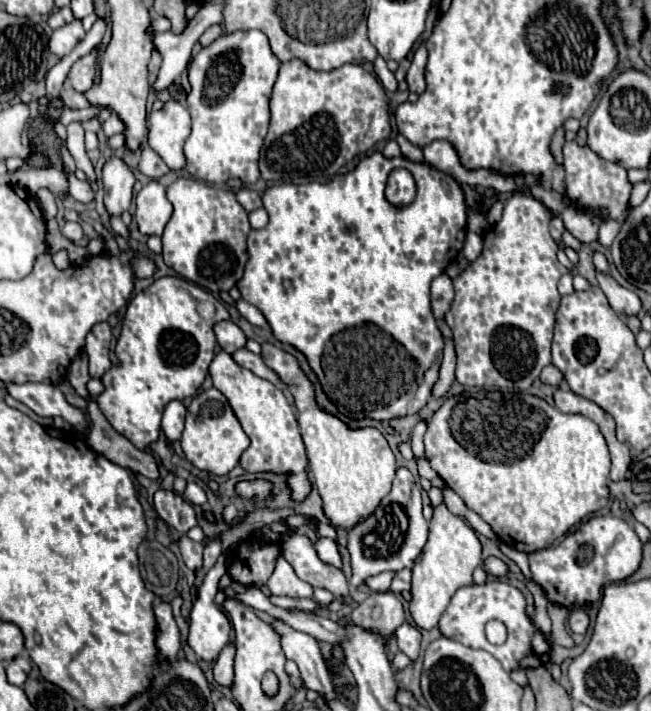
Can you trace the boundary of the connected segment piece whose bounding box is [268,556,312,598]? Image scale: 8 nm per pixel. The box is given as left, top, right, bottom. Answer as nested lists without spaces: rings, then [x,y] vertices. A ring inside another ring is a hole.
[[[282,556],[276,560],[274,572],[268,578],[268,588],[276,596],[290,596],[290,598],[310,598],[312,596],[312,586],[302,582],[294,574],[292,566]]]

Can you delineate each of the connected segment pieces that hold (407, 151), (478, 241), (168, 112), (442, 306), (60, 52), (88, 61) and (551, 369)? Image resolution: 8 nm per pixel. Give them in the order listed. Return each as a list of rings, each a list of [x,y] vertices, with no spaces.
[[[398,134],[398,144],[400,144],[400,148],[402,148],[402,156],[404,158],[410,158],[410,160],[414,160],[414,162],[422,162],[424,160],[424,154],[422,154],[422,148],[418,148],[418,146],[414,146],[414,144],[410,144],[404,136],[400,136]]]
[[[468,232],[464,248],[462,248],[462,256],[468,262],[474,262],[474,258],[478,258],[480,252],[482,252],[482,238],[478,234],[474,234],[474,232]]]
[[[168,100],[160,110],[148,116],[148,144],[168,164],[170,170],[182,170],[186,160],[182,146],[190,136],[190,114],[186,106]]]
[[[442,272],[438,278],[432,280],[432,310],[436,318],[444,318],[446,310],[450,308],[452,298],[454,298],[452,278],[446,272]]]
[[[74,20],[74,22],[70,22],[70,24],[66,24],[66,26],[62,26],[62,28],[58,28],[58,30],[52,32],[50,44],[48,44],[48,46],[50,46],[50,52],[56,54],[58,58],[62,58],[62,56],[66,56],[80,40],[84,40],[84,36],[86,36],[86,30],[84,30],[82,22],[80,22],[80,20]]]
[[[90,54],[90,56],[80,58],[80,60],[72,66],[72,70],[70,70],[70,74],[68,74],[68,82],[72,84],[72,88],[74,88],[76,92],[86,92],[86,90],[92,88],[94,60],[96,60],[96,56]]]
[[[548,364],[548,366],[542,370],[542,374],[540,374],[540,380],[542,380],[544,384],[550,384],[550,386],[558,386],[558,384],[564,380],[564,376],[562,376],[562,372],[560,372],[556,366]]]

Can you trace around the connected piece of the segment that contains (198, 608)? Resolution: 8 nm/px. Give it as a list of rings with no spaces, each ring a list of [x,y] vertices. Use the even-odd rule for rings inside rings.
[[[220,556],[216,560],[216,564],[212,566],[212,570],[204,576],[204,582],[198,590],[198,596],[196,596],[196,602],[192,606],[192,612],[190,612],[190,632],[188,632],[188,646],[196,652],[198,658],[206,660],[206,662],[214,662],[220,654],[220,650],[228,644],[230,640],[230,620],[228,616],[214,604],[214,596],[216,596],[216,590],[218,590],[218,580],[222,574],[226,574],[226,556]]]

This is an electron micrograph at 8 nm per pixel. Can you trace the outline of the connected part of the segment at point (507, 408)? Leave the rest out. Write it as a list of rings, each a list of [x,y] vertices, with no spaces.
[[[464,390],[460,396],[444,400],[428,422],[424,450],[430,466],[464,504],[484,518],[502,542],[528,554],[552,546],[556,538],[562,538],[582,518],[602,510],[610,502],[610,454],[598,424],[582,414],[562,414],[542,398],[530,394]]]

